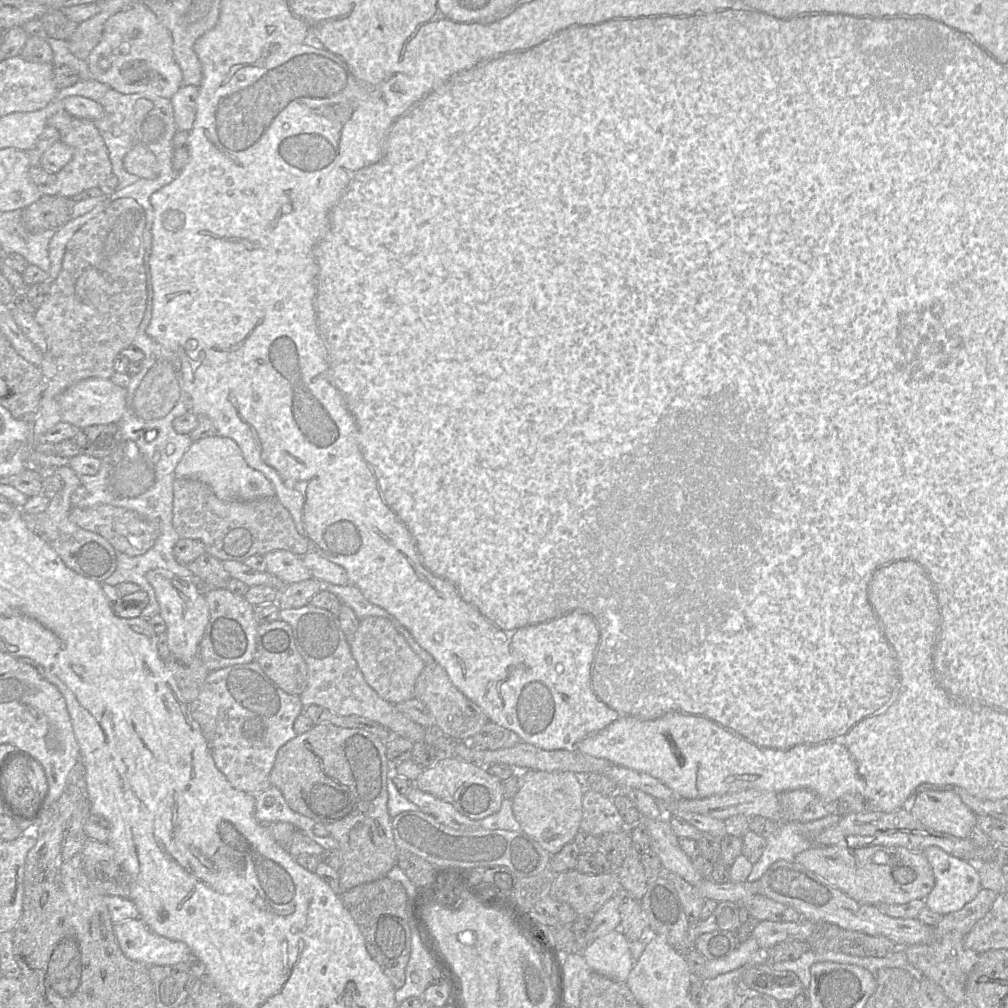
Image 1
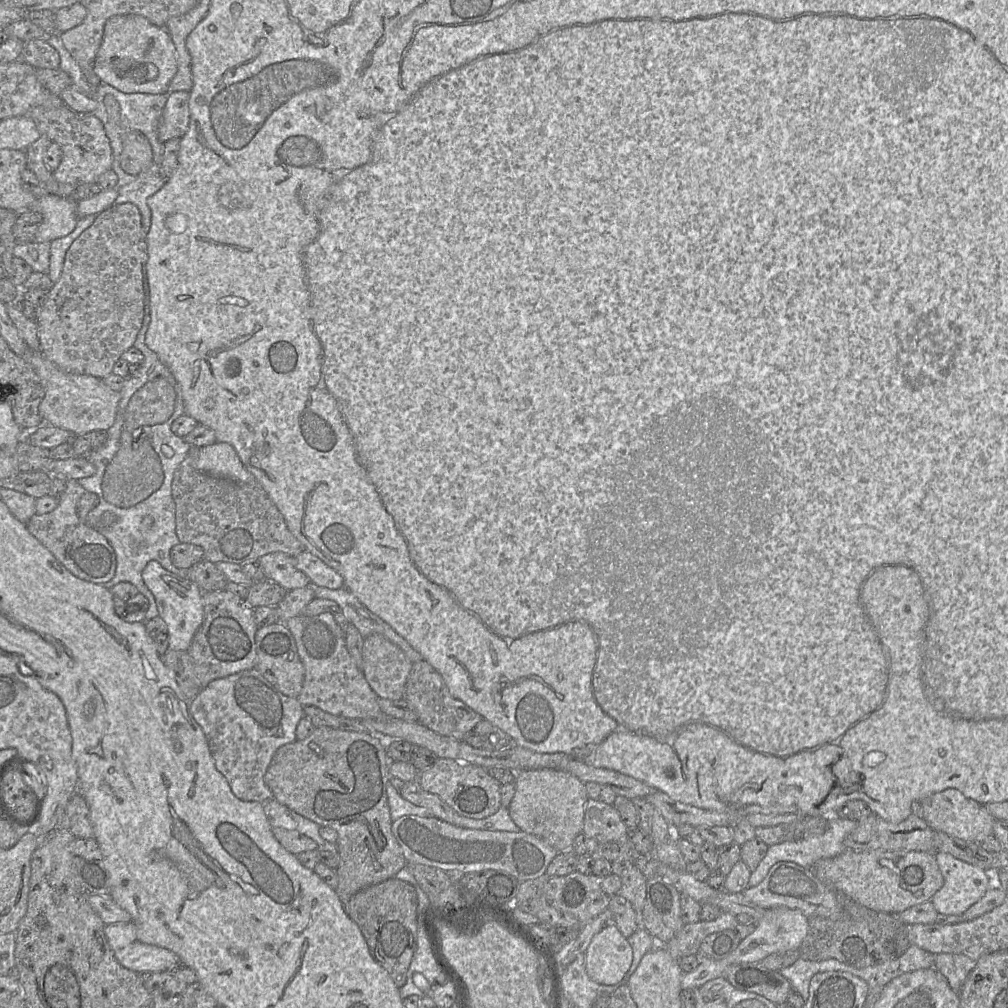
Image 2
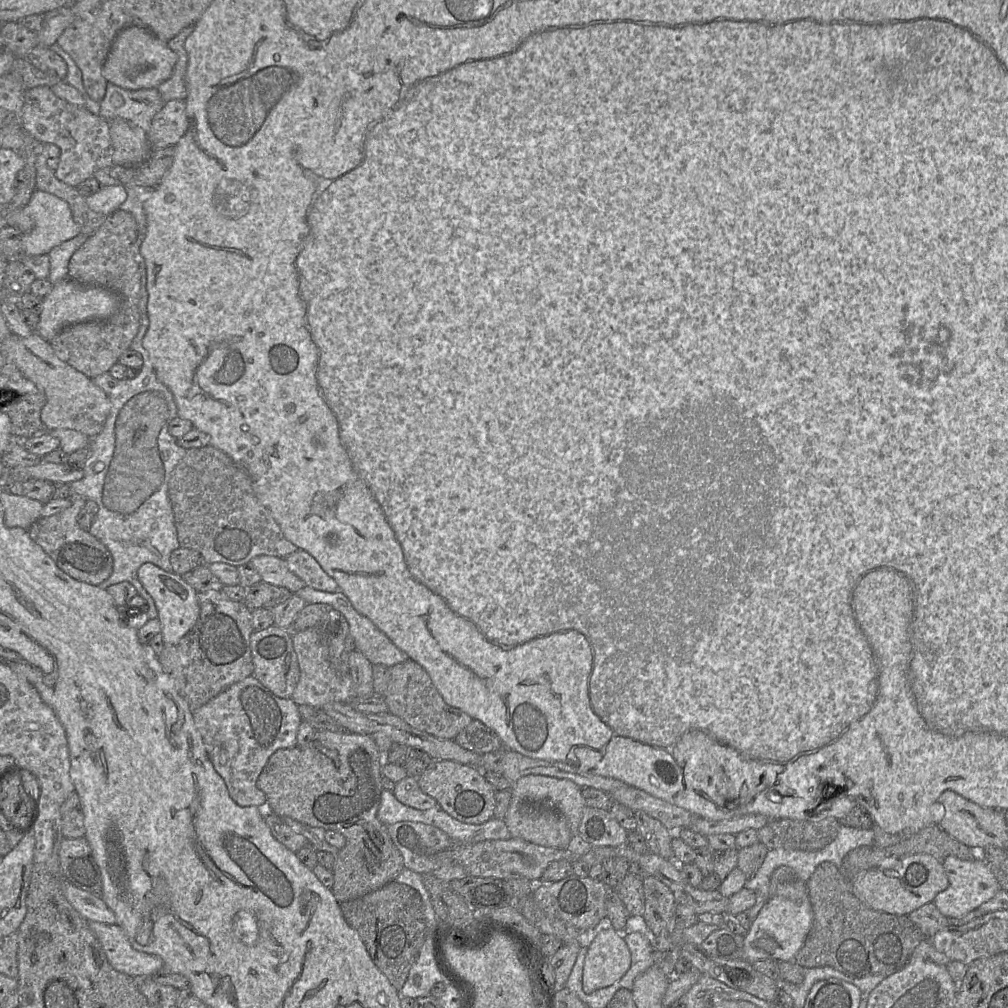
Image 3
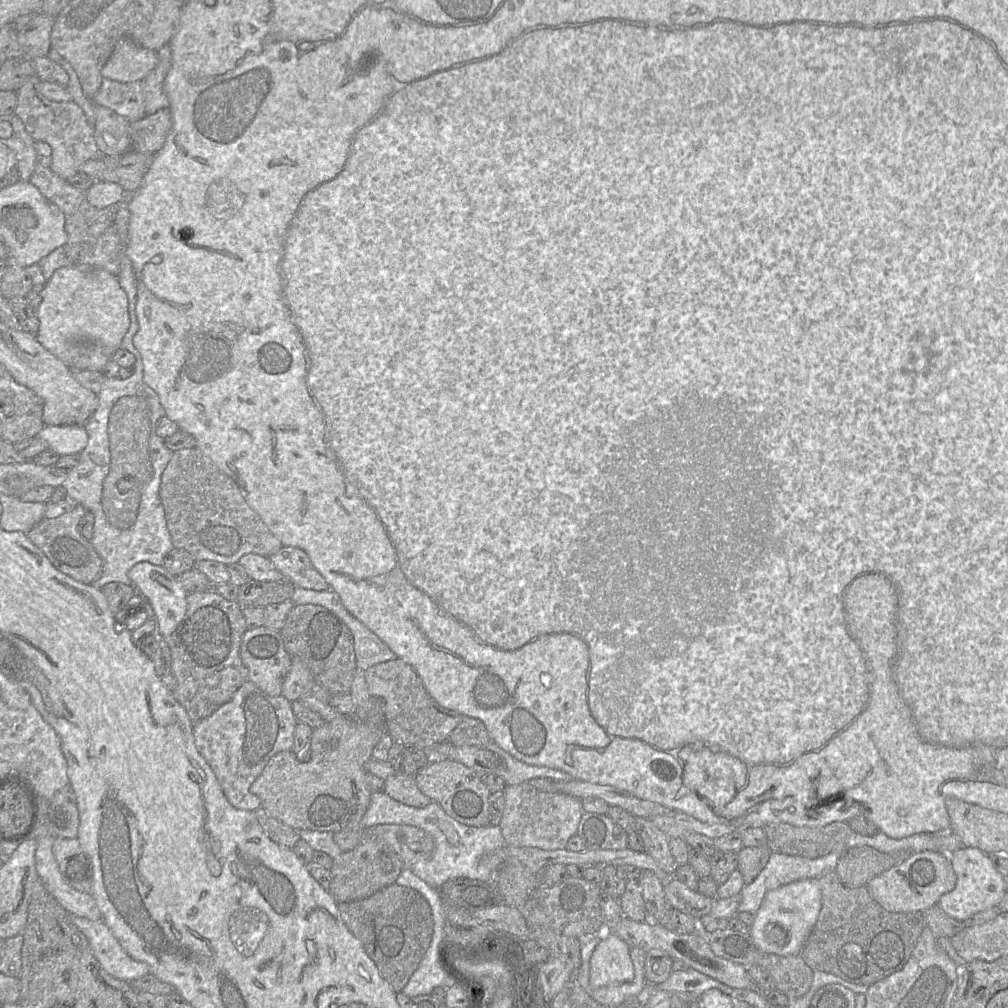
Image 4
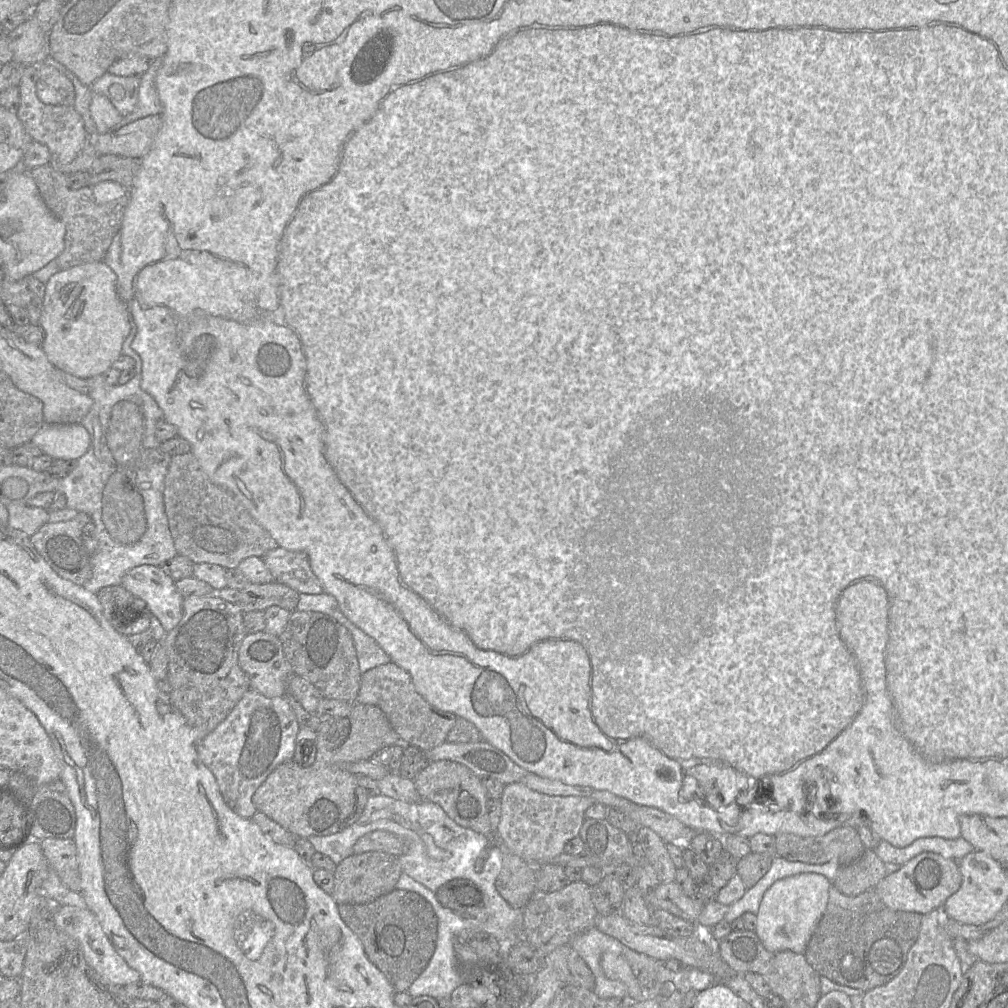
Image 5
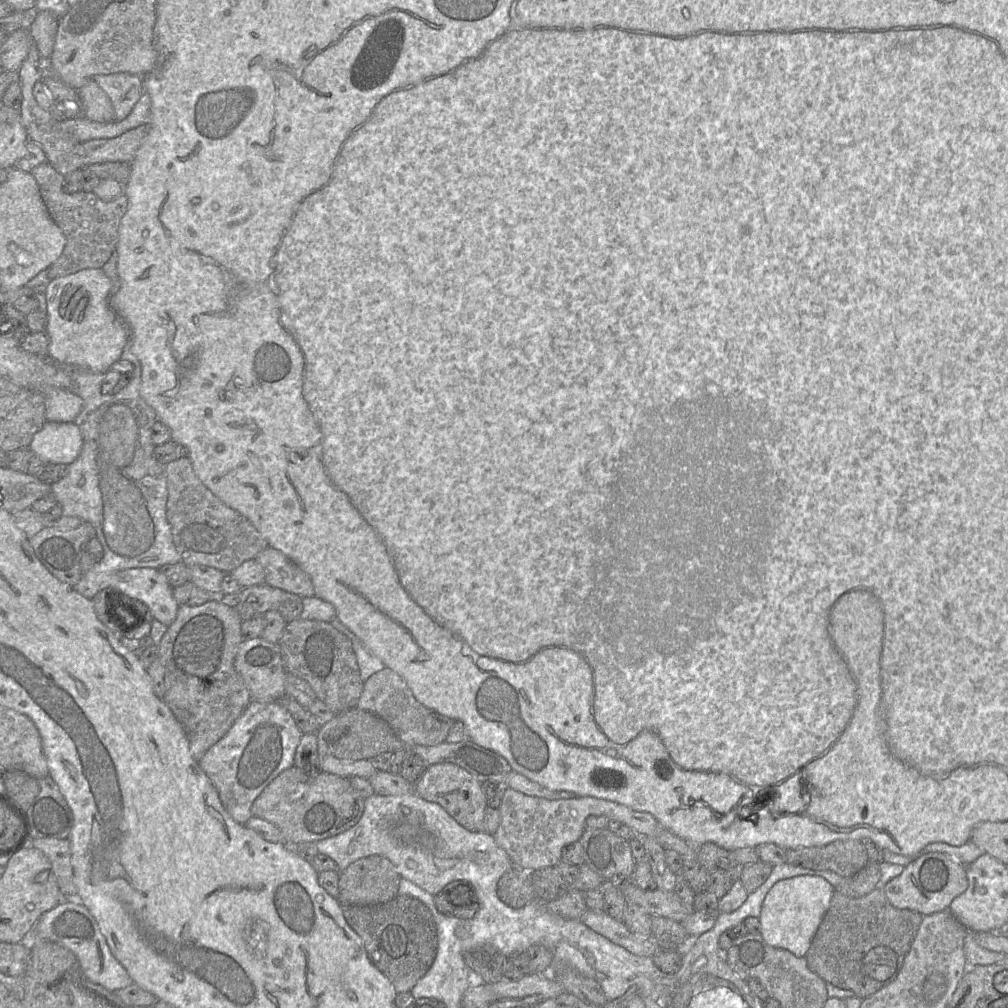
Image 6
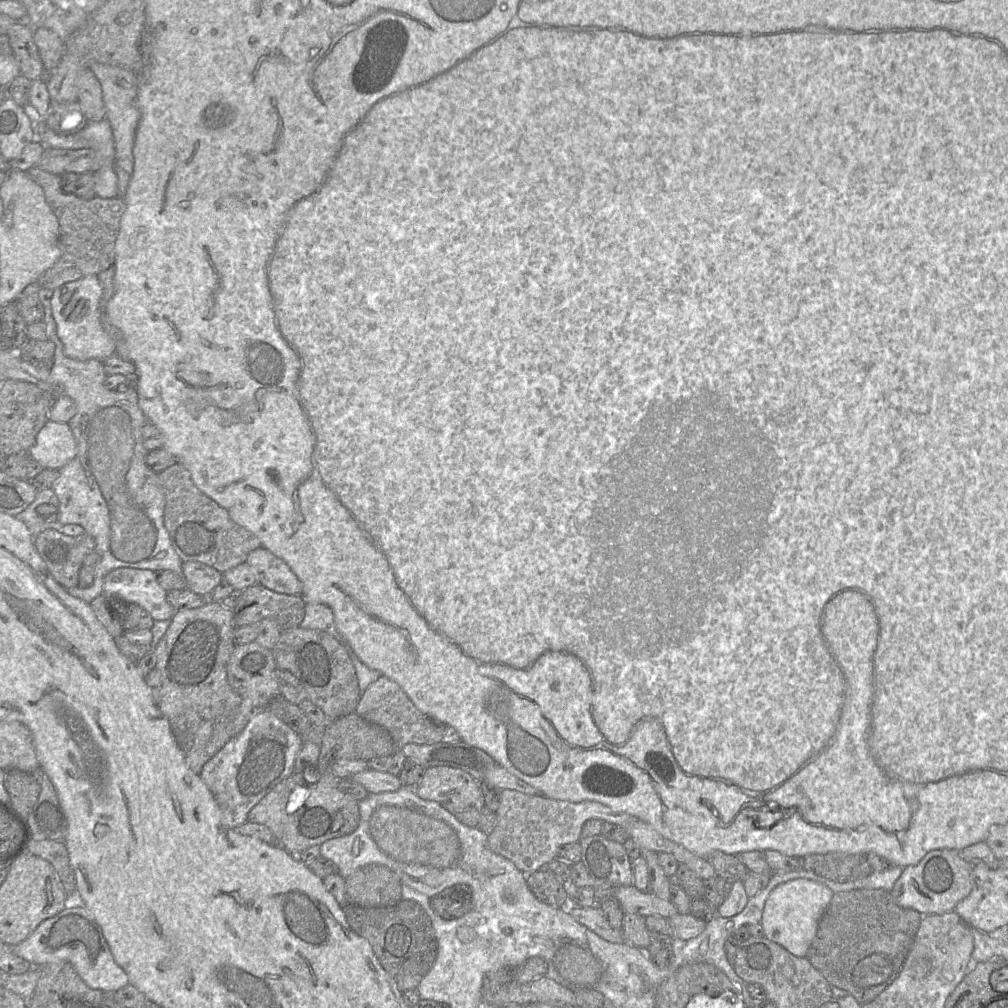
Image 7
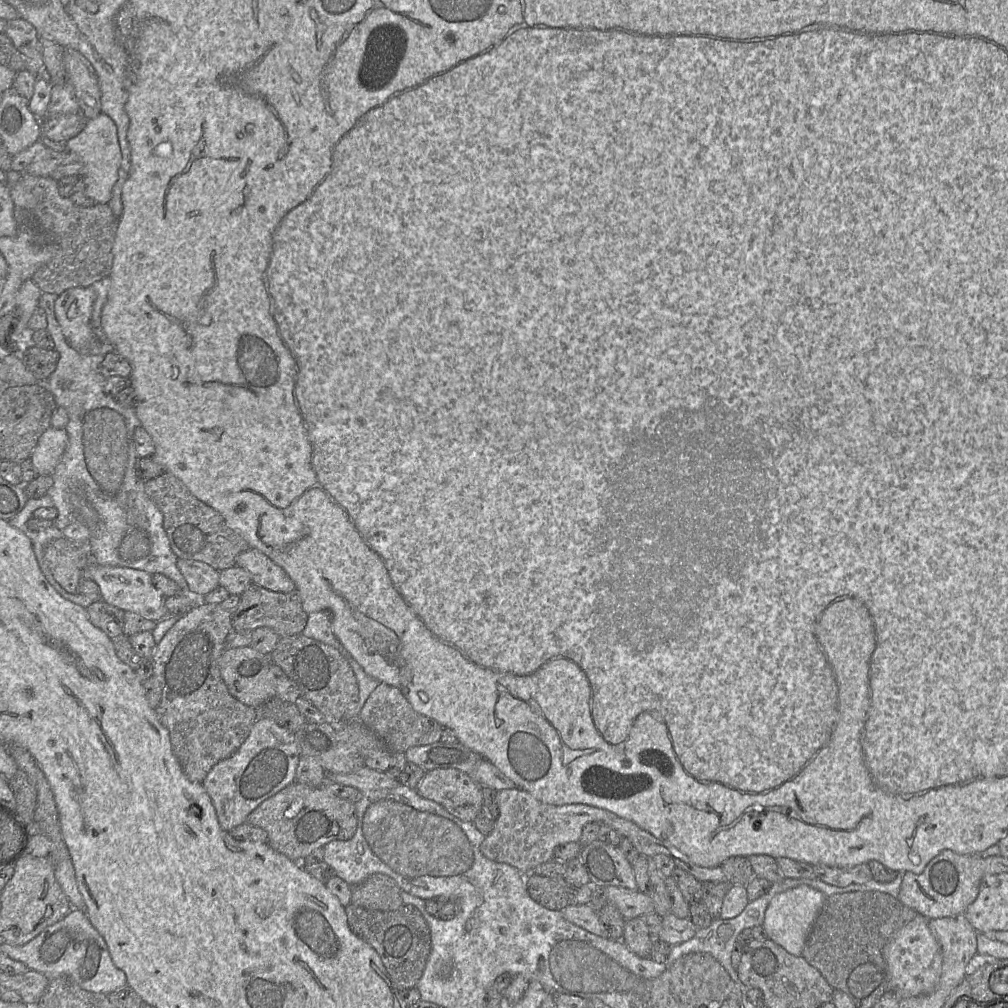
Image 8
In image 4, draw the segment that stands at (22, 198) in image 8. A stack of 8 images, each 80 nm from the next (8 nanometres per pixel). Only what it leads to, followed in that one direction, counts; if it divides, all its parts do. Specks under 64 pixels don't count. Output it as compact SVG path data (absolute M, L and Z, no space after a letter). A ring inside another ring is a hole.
M38 163L30 177L30 182L39 189L47 200L58 206L63 212L65 216L65 230L68 235L68 241L63 247L65 248L71 264L82 261L83 257L93 249L98 238L109 227L114 226L114 221L120 207L125 203L128 204L130 201L129 196L126 195L122 202L118 202L103 209L97 209L89 204L87 200L87 191L73 187L66 180L63 180L53 173L50 168Z

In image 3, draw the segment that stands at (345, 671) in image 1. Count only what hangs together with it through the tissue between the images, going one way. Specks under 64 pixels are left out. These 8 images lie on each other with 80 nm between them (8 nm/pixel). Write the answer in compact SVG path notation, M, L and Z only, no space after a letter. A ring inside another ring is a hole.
M315 628L292 634L294 651L298 658L300 678L291 699L299 705L322 708L331 702L347 703L354 696L354 686L350 673L341 674L331 664L327 645L322 641Z

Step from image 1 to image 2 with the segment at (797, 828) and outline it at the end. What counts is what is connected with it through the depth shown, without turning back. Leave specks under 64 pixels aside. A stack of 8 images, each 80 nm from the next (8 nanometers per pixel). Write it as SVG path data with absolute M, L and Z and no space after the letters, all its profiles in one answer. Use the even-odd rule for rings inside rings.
M835 816L822 818L827 819L823 824L823 829L820 829L820 832L809 833L798 840L785 841L769 846L765 857L761 860L757 868L751 872L748 881L748 888L756 886L762 882L769 869L777 862L790 861L806 868L813 868L815 863L820 859L834 858L844 852L846 849L845 839L857 827L857 821L841 819Z

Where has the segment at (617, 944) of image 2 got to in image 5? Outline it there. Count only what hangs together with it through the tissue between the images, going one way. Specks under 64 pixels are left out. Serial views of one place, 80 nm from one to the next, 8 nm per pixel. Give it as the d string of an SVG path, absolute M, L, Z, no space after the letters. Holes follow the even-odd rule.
M614 952L604 953L601 958L601 967L608 979L617 980L626 985L628 996L622 998L623 1006L645 1000L638 978L623 955Z

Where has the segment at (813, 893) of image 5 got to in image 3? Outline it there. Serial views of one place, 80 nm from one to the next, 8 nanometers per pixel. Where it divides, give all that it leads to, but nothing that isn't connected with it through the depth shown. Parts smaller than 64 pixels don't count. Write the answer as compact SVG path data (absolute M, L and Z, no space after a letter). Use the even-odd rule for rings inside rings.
M780 896L770 897L744 937L742 960L750 963L763 959L793 961L811 929L813 916L814 912L809 897L800 900L790 900Z

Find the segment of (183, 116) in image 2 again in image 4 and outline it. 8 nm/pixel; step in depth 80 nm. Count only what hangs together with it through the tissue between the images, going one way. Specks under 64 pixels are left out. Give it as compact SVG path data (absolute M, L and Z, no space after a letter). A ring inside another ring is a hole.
M169 108L132 122L130 126L131 149L144 154L156 154L164 145L172 128Z

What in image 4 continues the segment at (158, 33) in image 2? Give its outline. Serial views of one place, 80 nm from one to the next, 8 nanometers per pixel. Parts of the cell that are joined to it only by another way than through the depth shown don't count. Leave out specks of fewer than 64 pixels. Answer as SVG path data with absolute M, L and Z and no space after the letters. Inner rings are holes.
M128 37L120 39L103 66L104 78L121 83L143 81L158 63L158 52L138 45Z

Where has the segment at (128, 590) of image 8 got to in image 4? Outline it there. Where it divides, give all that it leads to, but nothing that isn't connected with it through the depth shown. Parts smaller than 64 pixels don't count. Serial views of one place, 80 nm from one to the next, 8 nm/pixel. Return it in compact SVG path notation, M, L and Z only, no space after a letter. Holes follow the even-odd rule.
M140 562L128 572L137 591L149 602L158 624L158 632L165 641L184 619L187 596L179 577L171 575L163 566Z

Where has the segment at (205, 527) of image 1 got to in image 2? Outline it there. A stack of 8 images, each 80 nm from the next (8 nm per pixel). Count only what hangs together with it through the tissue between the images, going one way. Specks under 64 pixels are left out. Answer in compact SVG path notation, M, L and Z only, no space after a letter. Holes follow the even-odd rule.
M187 455L174 473L172 496L175 502L176 534L180 543L201 547L203 559L212 563L243 565L272 552L296 557L305 550L257 481L239 483L207 474L191 466Z

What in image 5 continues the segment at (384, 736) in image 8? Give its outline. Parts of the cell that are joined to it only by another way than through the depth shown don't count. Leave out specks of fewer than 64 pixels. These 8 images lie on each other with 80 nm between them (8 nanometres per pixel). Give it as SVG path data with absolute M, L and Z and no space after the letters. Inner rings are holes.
M390 661L371 668L361 675L357 701L379 707L404 745L430 750L446 741L457 716L429 704L416 690L410 674Z

